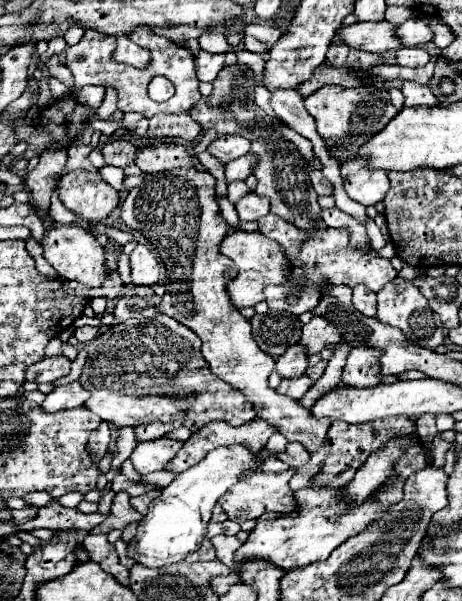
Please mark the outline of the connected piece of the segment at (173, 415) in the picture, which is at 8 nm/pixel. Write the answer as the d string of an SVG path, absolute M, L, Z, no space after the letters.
M168 315L154 319L128 319L88 343L88 359L80 385L92 393L84 403L102 421L116 427L190 419L198 427L208 421L242 425L256 419L252 403L232 385L214 377L200 353L200 337Z

